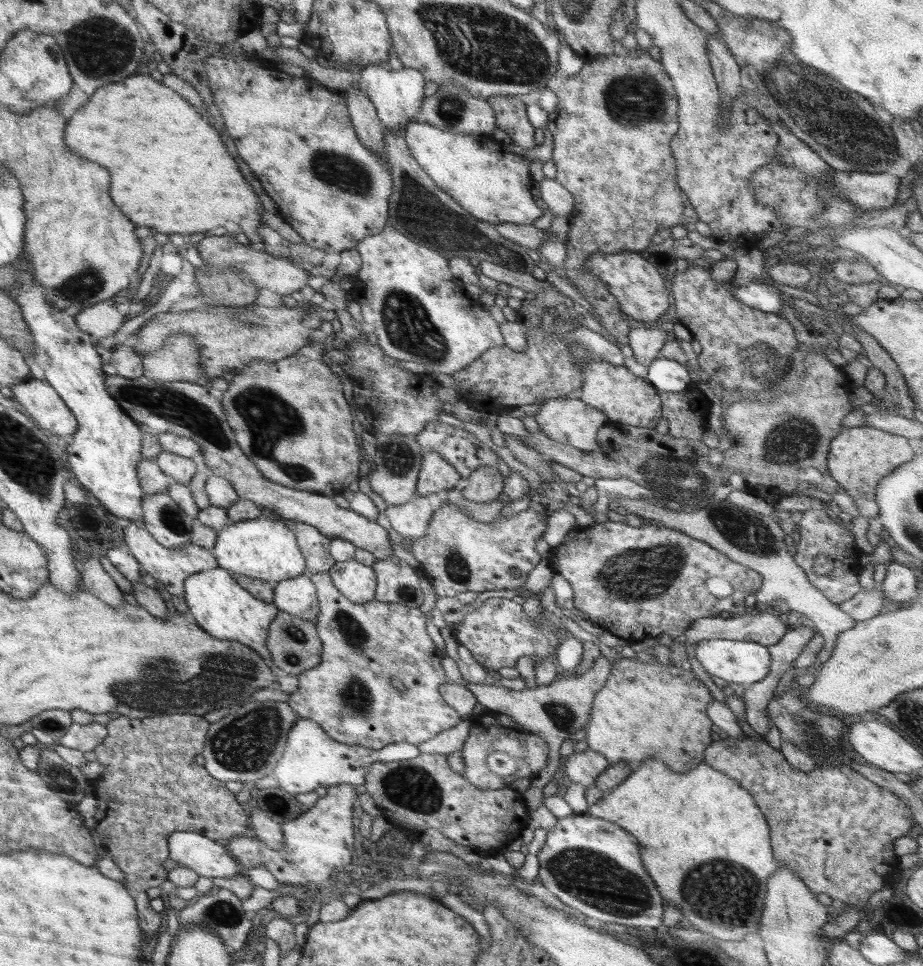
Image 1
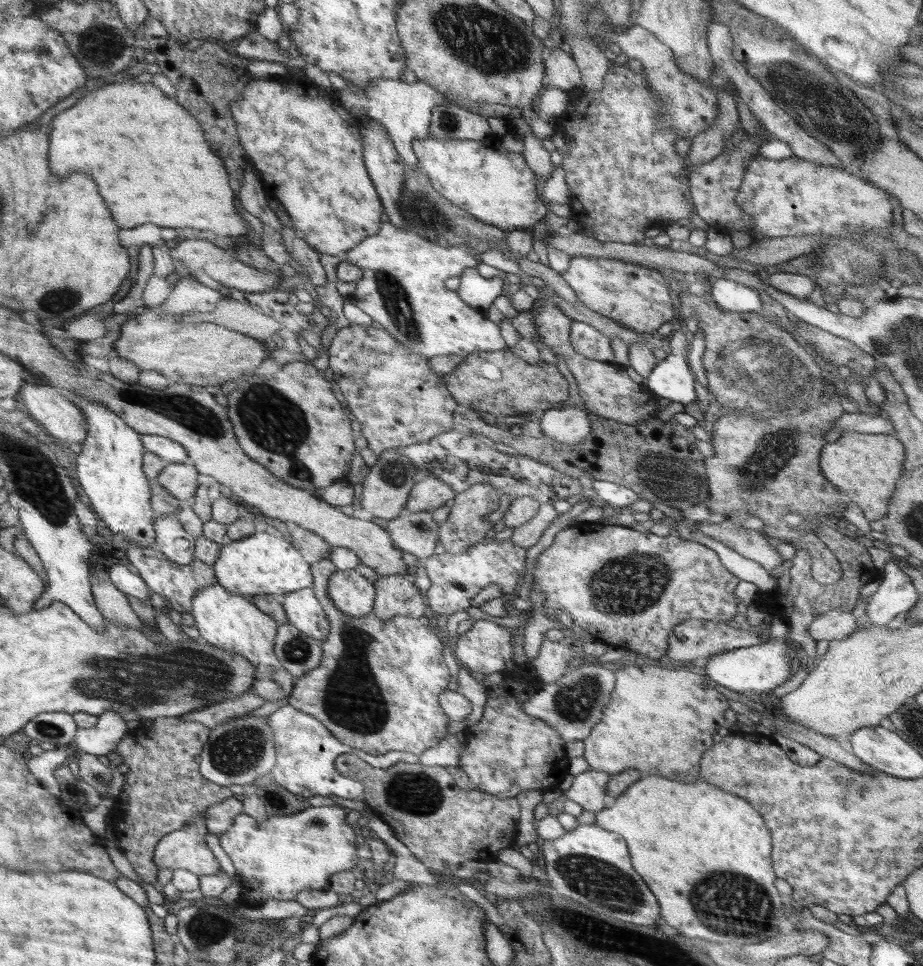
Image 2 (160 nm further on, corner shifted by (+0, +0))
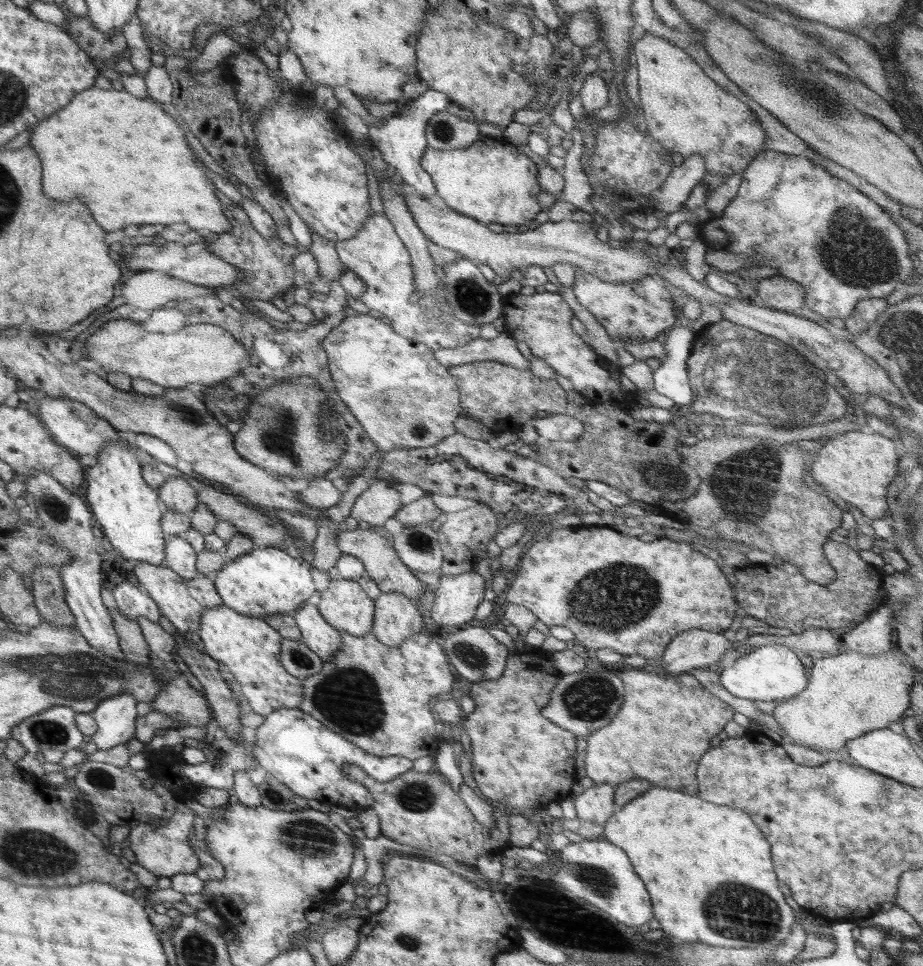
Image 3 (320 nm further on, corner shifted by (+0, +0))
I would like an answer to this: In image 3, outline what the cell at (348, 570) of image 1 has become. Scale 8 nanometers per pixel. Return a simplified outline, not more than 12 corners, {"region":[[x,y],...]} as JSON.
{"region":[[336,576],[320,591],[320,613],[341,633],[368,634],[375,601]]}

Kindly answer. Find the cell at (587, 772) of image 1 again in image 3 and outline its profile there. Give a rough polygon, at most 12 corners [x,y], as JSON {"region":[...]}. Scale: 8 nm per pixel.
{"region":[[616,784],[571,795],[577,818],[604,826],[615,812]]}

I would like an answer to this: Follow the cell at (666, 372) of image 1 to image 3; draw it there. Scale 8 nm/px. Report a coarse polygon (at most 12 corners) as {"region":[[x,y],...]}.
{"region":[[675,325],[654,390],[682,407],[696,396],[686,369],[696,334]]}

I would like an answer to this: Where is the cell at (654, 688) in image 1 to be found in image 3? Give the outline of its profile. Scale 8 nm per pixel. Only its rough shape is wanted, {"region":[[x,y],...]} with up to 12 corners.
{"region":[[618,671],[624,704],[588,736],[595,784],[699,794],[734,716],[691,674]]}

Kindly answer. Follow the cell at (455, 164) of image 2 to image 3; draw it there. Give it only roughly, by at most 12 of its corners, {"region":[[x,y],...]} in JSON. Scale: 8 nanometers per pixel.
{"region":[[506,141],[427,147],[442,206],[530,225],[539,166]]}

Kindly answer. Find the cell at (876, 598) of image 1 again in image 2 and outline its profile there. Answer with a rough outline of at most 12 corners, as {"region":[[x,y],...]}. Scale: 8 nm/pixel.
{"region":[[838,610],[815,618],[807,629],[815,641],[842,640],[866,614],[856,620],[852,611]]}

